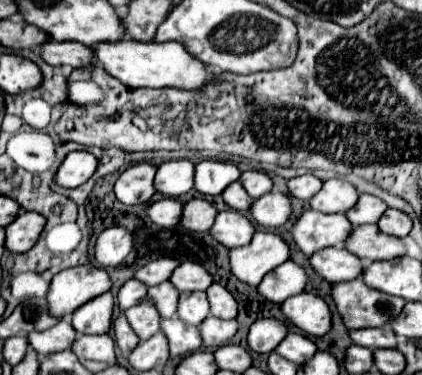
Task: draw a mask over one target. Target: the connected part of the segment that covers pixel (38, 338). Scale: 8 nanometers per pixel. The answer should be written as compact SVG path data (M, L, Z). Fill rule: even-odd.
M64 318L56 326L44 330L44 332L32 332L32 334L28 334L28 342L30 342L30 346L38 354L52 354L52 352L68 350L74 344L76 336L78 336L78 332Z

